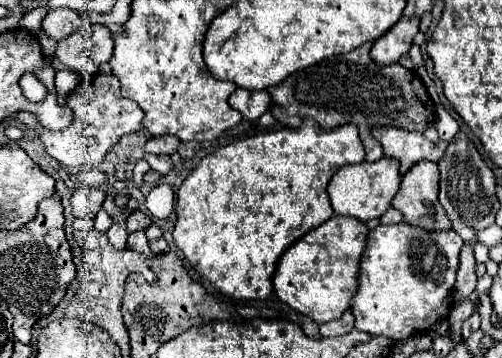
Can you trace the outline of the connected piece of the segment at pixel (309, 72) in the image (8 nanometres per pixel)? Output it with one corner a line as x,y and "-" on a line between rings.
370,43
302,69
286,77
282,83
268,87
268,93
272,95
274,117
292,129
298,129
304,119
314,119
324,131
348,123
358,125
366,149
366,161
380,159
380,143
372,137
374,127
396,127
424,133
436,119
436,107
424,81
400,63
386,67
376,65
370,59

